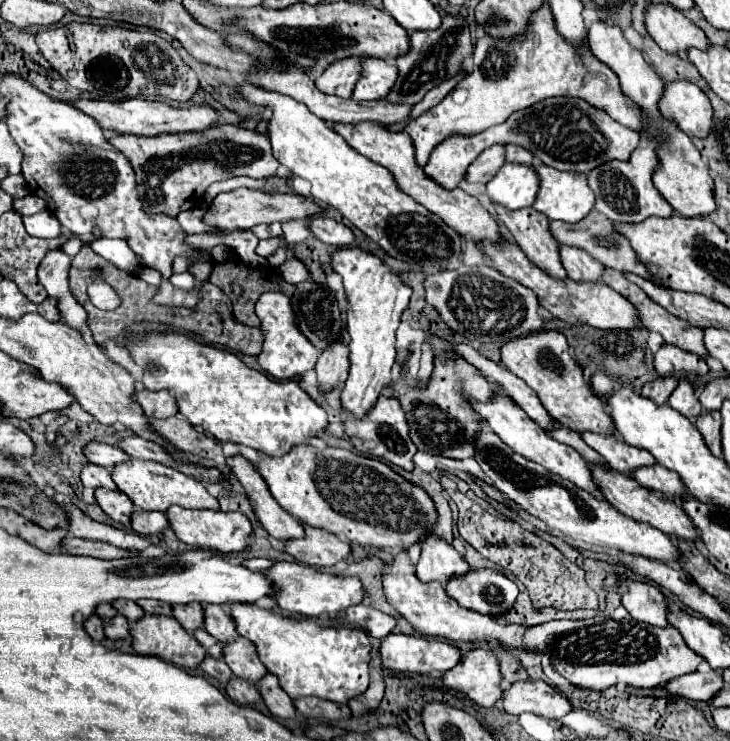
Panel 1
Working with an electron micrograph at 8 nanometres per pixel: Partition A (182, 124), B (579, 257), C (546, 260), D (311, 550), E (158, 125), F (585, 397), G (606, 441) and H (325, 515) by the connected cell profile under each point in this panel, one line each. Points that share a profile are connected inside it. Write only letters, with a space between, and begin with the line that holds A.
A E
B
C
D
F
G
H

